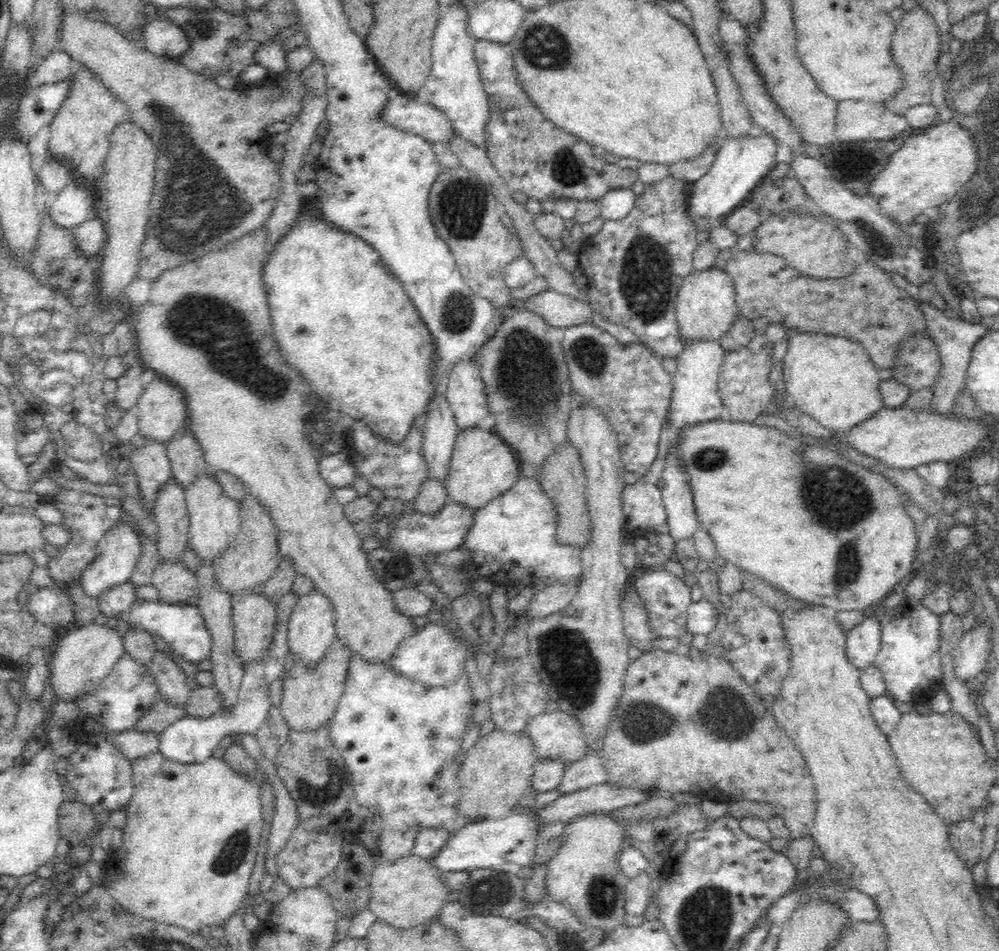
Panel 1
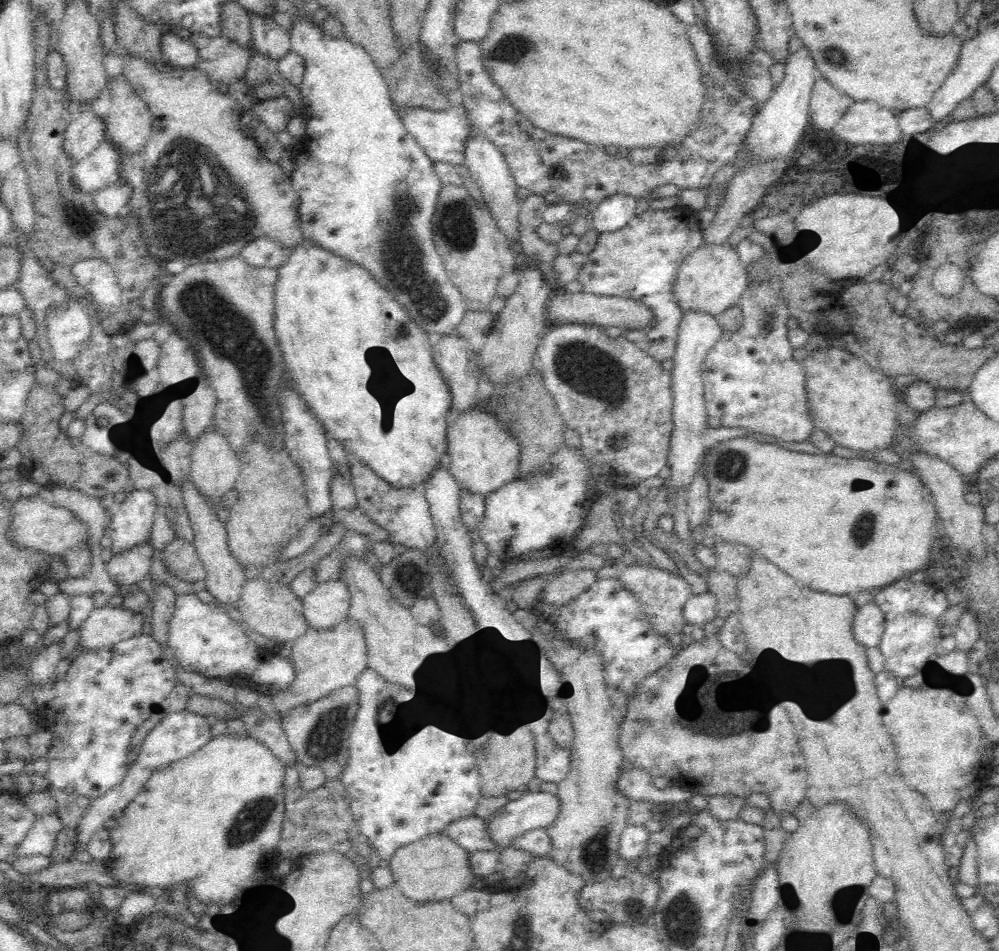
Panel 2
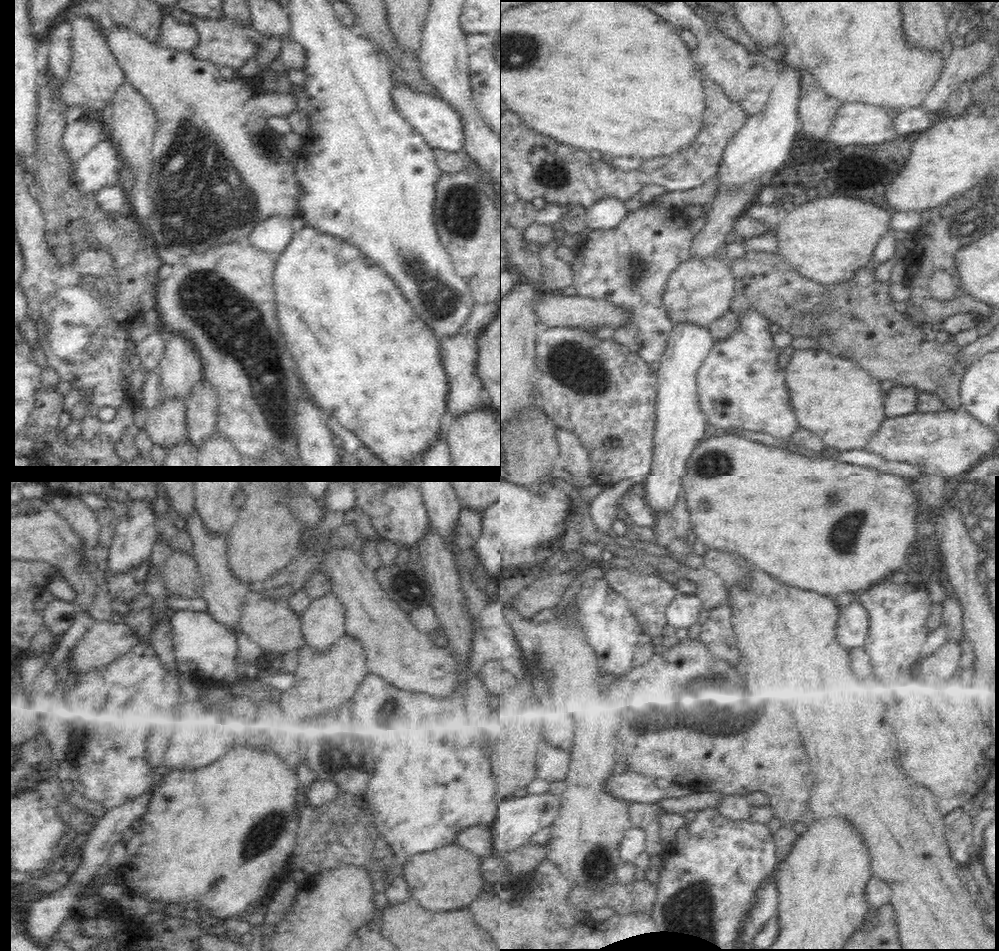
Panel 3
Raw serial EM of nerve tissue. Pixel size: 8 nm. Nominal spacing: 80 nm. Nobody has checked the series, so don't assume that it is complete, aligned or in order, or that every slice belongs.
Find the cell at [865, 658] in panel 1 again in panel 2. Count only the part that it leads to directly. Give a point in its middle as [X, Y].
[869, 625]

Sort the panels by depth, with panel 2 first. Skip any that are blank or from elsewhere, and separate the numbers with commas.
2, 3, 1

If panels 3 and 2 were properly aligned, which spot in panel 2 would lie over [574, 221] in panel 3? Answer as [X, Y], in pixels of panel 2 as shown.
[582, 220]

